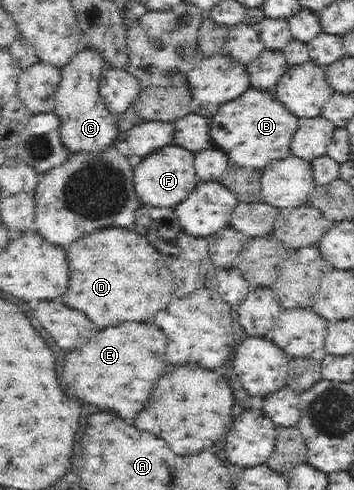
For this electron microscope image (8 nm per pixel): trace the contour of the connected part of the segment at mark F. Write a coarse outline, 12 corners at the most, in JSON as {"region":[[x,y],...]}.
{"region":[[169,145],[133,169],[143,205],[175,209],[196,186],[194,154]]}

